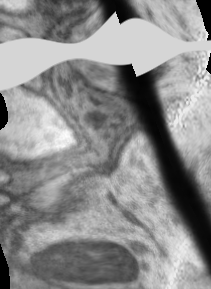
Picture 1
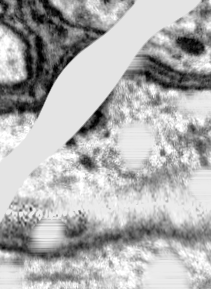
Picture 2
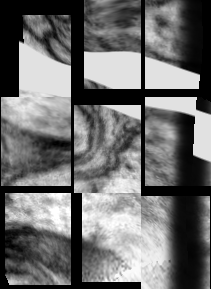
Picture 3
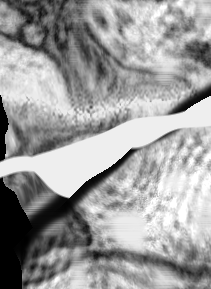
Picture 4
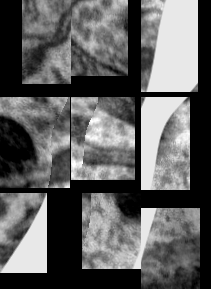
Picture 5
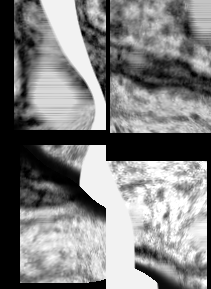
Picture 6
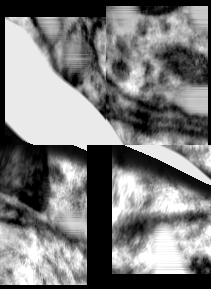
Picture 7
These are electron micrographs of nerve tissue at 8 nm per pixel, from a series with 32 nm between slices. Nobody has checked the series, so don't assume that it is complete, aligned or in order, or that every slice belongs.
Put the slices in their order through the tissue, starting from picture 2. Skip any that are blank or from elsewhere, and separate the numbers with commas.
2, 3, 4, 6, 7, 1, 5

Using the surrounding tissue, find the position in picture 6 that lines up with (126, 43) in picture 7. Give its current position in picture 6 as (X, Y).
(120, 3)

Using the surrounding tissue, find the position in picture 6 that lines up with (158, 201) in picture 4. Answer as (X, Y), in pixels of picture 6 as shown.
(154, 186)

